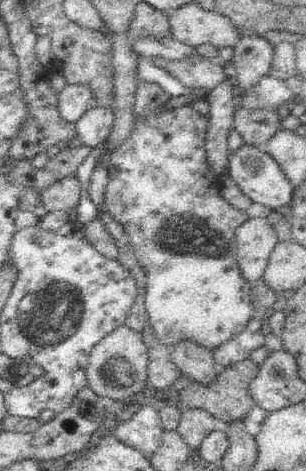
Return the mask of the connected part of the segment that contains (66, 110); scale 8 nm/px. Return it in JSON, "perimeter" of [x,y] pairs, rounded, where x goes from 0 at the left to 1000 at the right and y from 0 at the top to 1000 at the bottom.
{"perimeter":[[[219,178],[190,202],[196,244],[225,261],[248,257],[291,231],[327,223],[291,180]]]}

